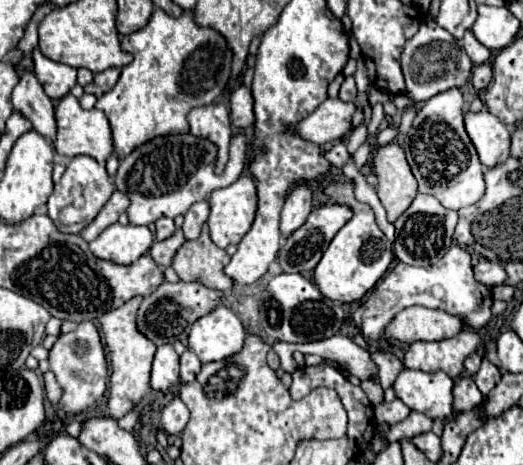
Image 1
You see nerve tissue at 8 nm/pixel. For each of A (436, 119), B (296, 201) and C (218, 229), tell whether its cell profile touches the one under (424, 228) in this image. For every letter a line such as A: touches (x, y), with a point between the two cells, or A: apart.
A: touches (438, 200)
B: apart
C: apart

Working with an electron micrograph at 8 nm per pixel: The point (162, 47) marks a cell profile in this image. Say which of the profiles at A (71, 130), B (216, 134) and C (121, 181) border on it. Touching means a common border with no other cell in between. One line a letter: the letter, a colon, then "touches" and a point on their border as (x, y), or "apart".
A: touches (109, 125)
B: touches (198, 105)
C: touches (151, 139)

